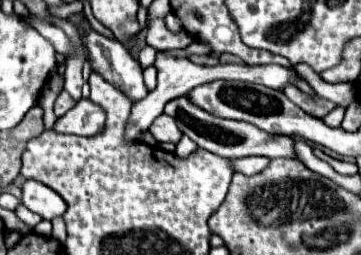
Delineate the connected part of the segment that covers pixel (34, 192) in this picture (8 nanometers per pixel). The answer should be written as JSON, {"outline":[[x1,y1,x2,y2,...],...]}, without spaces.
{"outline":[[27,180,23,184,21,202,29,210,41,214,45,220,53,220,55,216,61,216,65,212,65,208,67,208,65,200,55,190,51,190,49,186,45,186,45,184,37,182,37,180]]}

